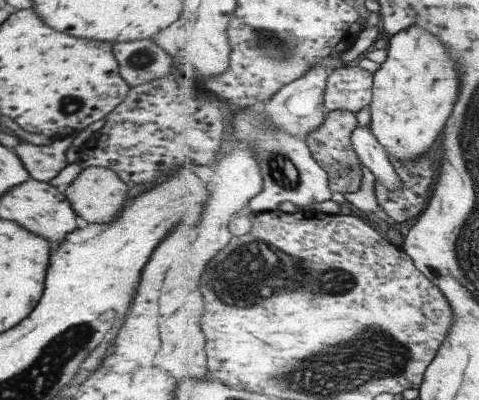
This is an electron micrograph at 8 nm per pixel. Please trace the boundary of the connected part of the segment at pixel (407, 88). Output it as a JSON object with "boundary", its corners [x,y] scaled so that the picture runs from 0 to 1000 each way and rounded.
{"boundary":[[[856,65],[854,73],[816,90],[808,100],[806,123],[812,130],[808,148],[781,183],[781,245],[770,260],[772,320],[818,398],[825,393],[839,405],[862,405],[898,375],[898,365],[937,310],[956,230],[965,220],[965,175],[948,133],[931,125],[931,110],[894,75],[881,75],[881,65]]]}

